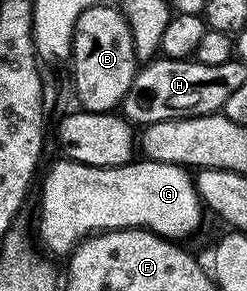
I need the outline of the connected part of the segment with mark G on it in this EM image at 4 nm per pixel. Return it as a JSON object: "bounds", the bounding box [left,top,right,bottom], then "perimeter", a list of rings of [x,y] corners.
{"bounds":[39,158,205,257],"perimeter":[[[59,158],[44,174],[43,189],[39,192],[39,240],[49,251],[66,257],[88,236],[96,232],[115,232],[119,228],[142,228],[159,236],[180,238],[202,222],[203,212],[205,205],[195,189],[195,177],[180,164],[135,158],[129,164],[98,168]]]}

